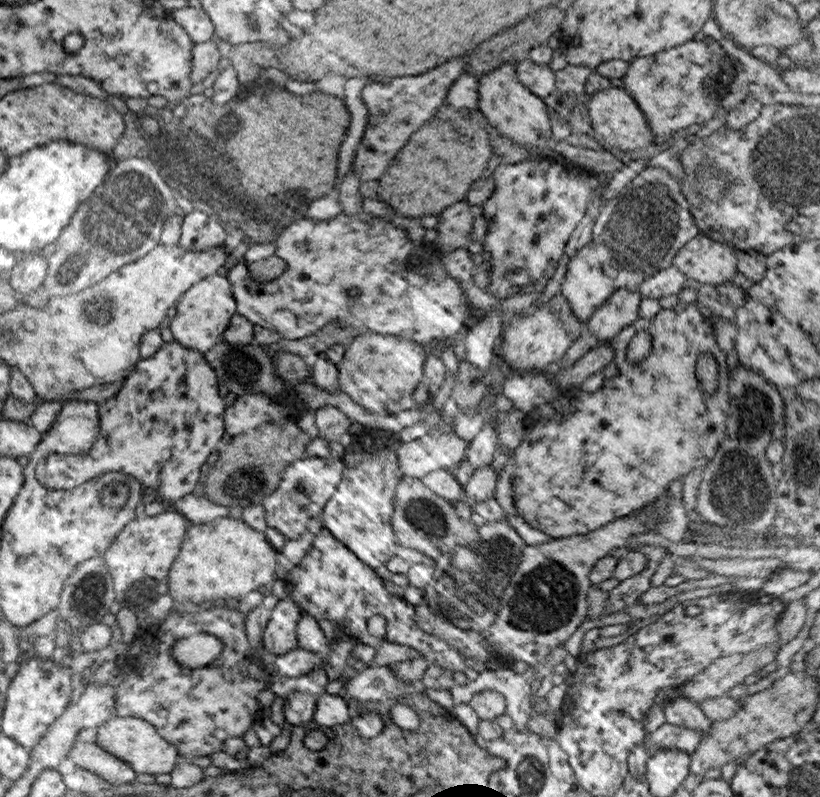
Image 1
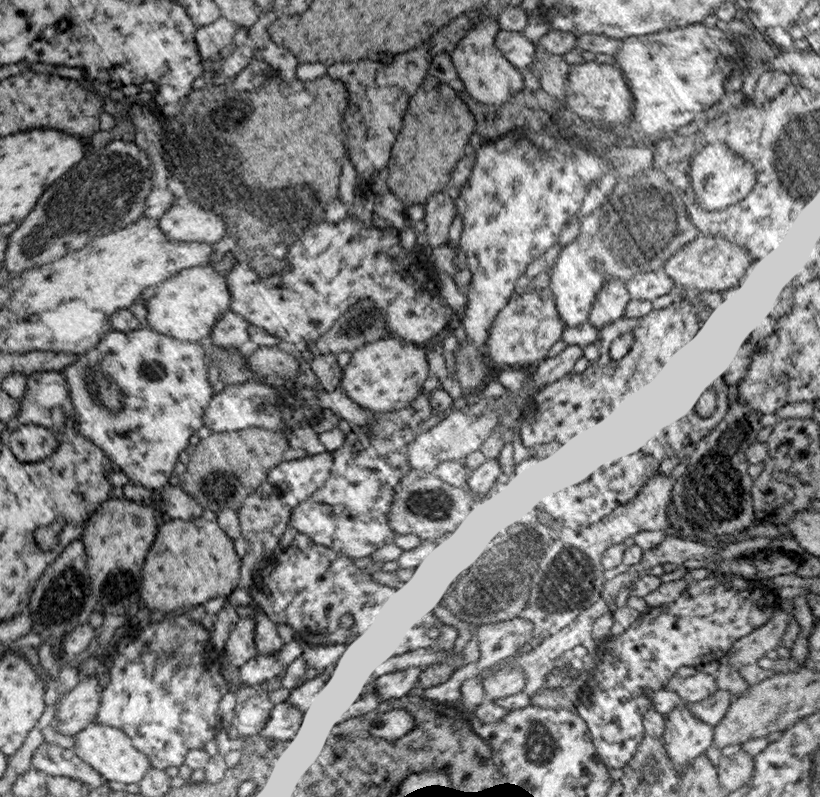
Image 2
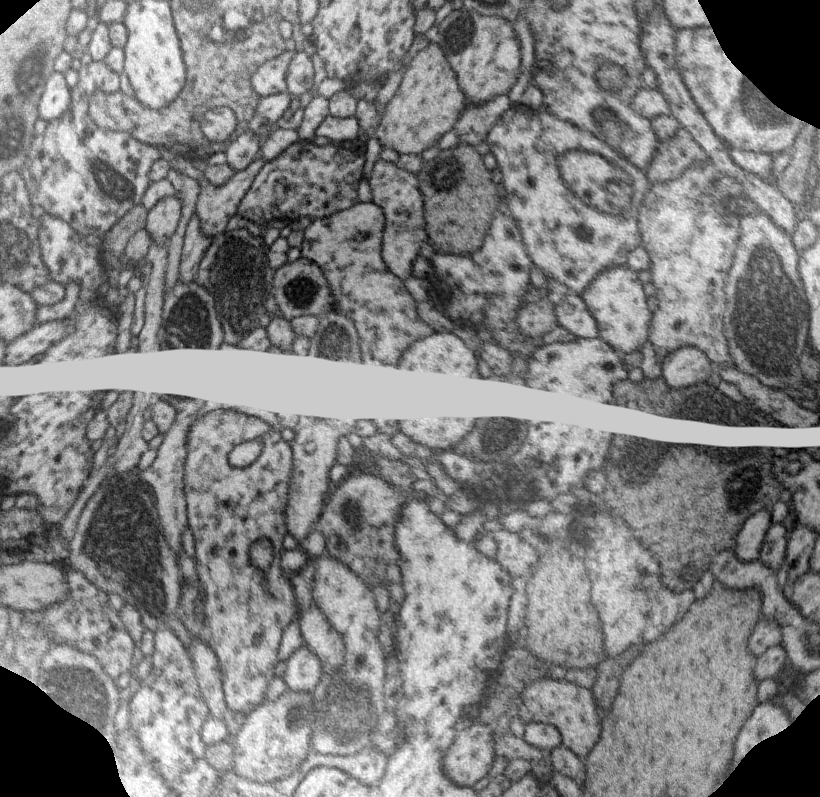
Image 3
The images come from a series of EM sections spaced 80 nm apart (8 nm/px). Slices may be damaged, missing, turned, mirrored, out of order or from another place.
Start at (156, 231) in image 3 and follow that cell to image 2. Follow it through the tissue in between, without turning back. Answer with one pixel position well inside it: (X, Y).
(505, 681)

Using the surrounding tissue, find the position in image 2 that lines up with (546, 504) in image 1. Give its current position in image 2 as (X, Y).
(570, 495)

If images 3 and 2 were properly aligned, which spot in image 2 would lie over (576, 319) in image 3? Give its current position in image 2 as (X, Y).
(227, 334)

